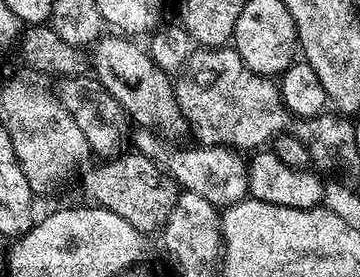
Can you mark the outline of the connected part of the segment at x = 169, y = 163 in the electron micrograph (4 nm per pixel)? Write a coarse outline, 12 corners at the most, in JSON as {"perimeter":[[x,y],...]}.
{"perimeter":[[148,129],[135,152],[160,163],[183,192],[217,207],[249,196],[248,161],[226,145],[176,147]]}

